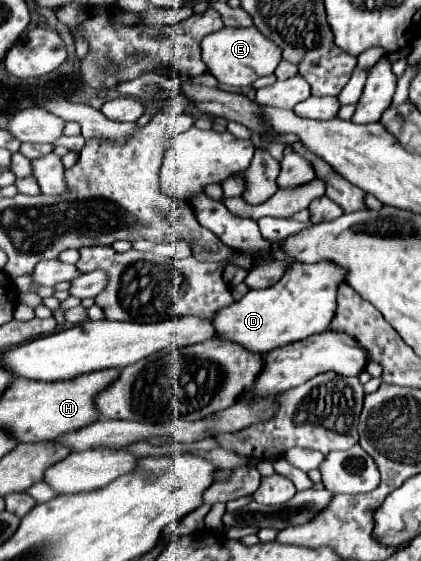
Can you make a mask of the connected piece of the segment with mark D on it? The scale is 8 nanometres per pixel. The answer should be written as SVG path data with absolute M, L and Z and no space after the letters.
M329 260L315 264L293 262L275 286L249 290L239 302L217 312L213 324L217 324L219 338L229 338L251 352L271 352L273 348L329 330L337 310L337 288L345 278L347 270Z

